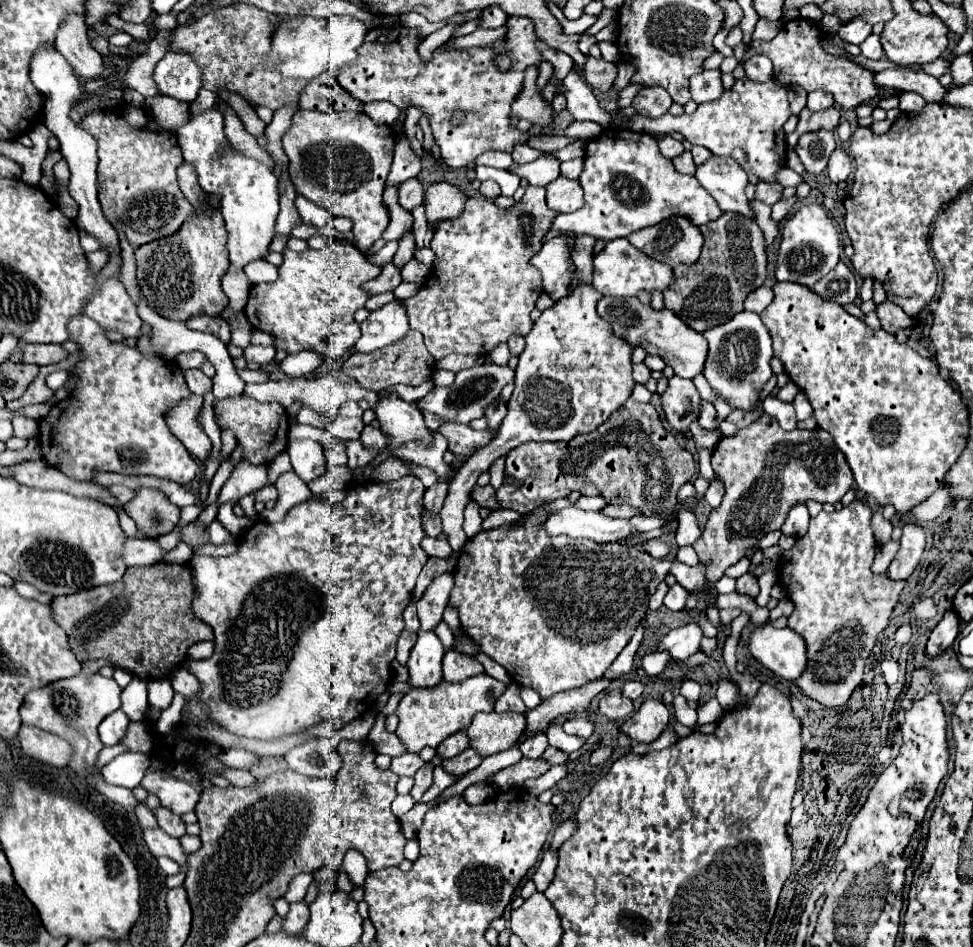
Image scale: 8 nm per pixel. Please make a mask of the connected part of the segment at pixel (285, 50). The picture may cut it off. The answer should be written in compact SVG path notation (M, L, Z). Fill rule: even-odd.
M285 16L273 34L271 56L275 70L283 76L311 80L329 68L343 68L357 58L357 48L363 44L367 26L353 16L329 16L329 18L289 18Z

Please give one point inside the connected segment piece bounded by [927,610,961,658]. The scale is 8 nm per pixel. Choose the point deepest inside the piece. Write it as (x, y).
(946, 631)

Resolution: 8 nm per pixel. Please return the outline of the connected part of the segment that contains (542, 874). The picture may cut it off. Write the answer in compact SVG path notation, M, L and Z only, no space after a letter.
M547 850L537 872L533 874L533 882L537 886L539 892L545 892L547 886L551 884L553 876L555 876L555 868L557 868L557 852L555 850Z

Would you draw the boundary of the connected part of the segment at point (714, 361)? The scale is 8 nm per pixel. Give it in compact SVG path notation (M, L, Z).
M743 310L727 324L703 332L703 336L709 340L709 356L703 374L709 380L711 388L735 408L749 410L759 400L763 384L773 376L773 370L769 366L773 358L771 336L759 314Z

